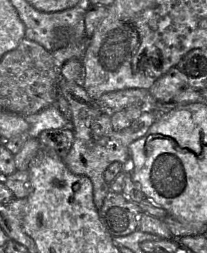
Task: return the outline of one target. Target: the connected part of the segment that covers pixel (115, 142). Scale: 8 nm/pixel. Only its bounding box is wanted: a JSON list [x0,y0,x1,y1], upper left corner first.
[63,110,158,210]

